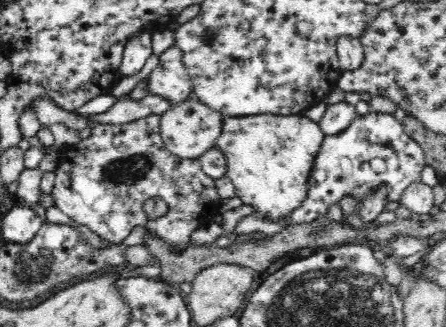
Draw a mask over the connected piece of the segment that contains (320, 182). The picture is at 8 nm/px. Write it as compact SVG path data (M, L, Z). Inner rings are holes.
M372 111L357 115L341 133L326 135L321 145L308 181L305 201L294 209L288 223L309 223L327 214L333 203L343 195L359 199L385 186L390 201L400 201L403 190L413 182L421 182L421 171L426 166L423 149L405 133L402 121L393 113Z

